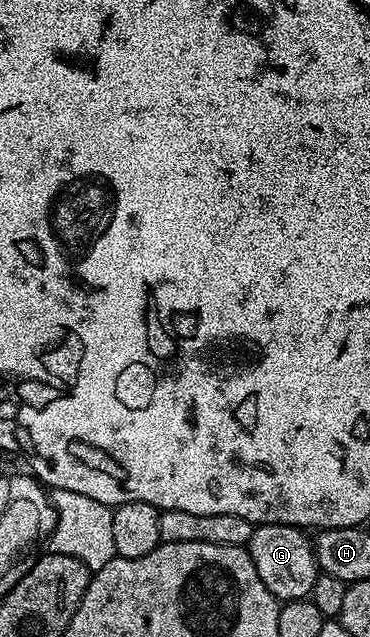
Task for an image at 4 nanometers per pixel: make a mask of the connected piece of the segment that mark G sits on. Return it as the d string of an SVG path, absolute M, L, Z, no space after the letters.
M259 523L252 533L248 550L252 565L256 565L256 573L260 573L260 581L264 581L264 585L273 593L275 599L293 601L305 599L311 594L320 572L311 536L303 528Z

